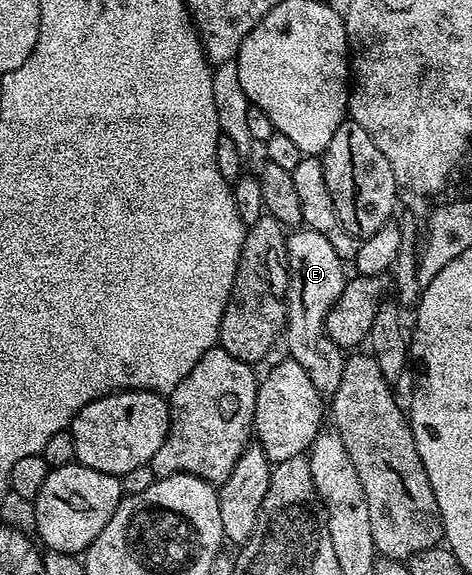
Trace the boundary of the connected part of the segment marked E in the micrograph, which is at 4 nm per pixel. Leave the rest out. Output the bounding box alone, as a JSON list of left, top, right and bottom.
[285,227,345,399]

